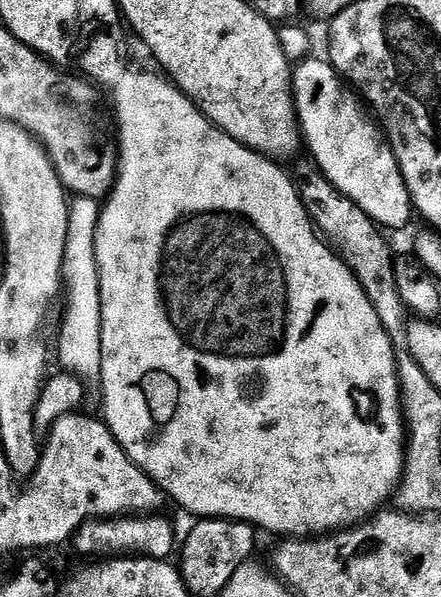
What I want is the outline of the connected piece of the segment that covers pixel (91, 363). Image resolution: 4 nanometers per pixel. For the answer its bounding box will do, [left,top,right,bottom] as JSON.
[57,197,101,370]

